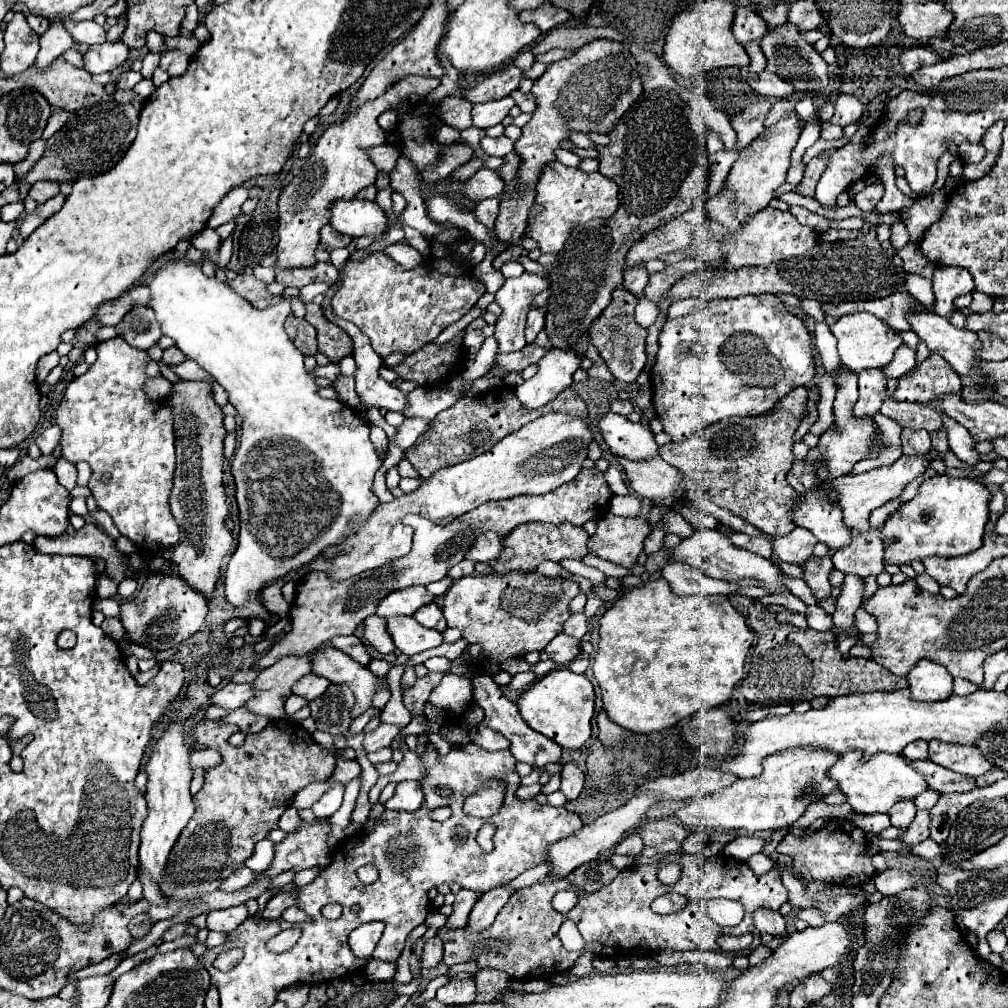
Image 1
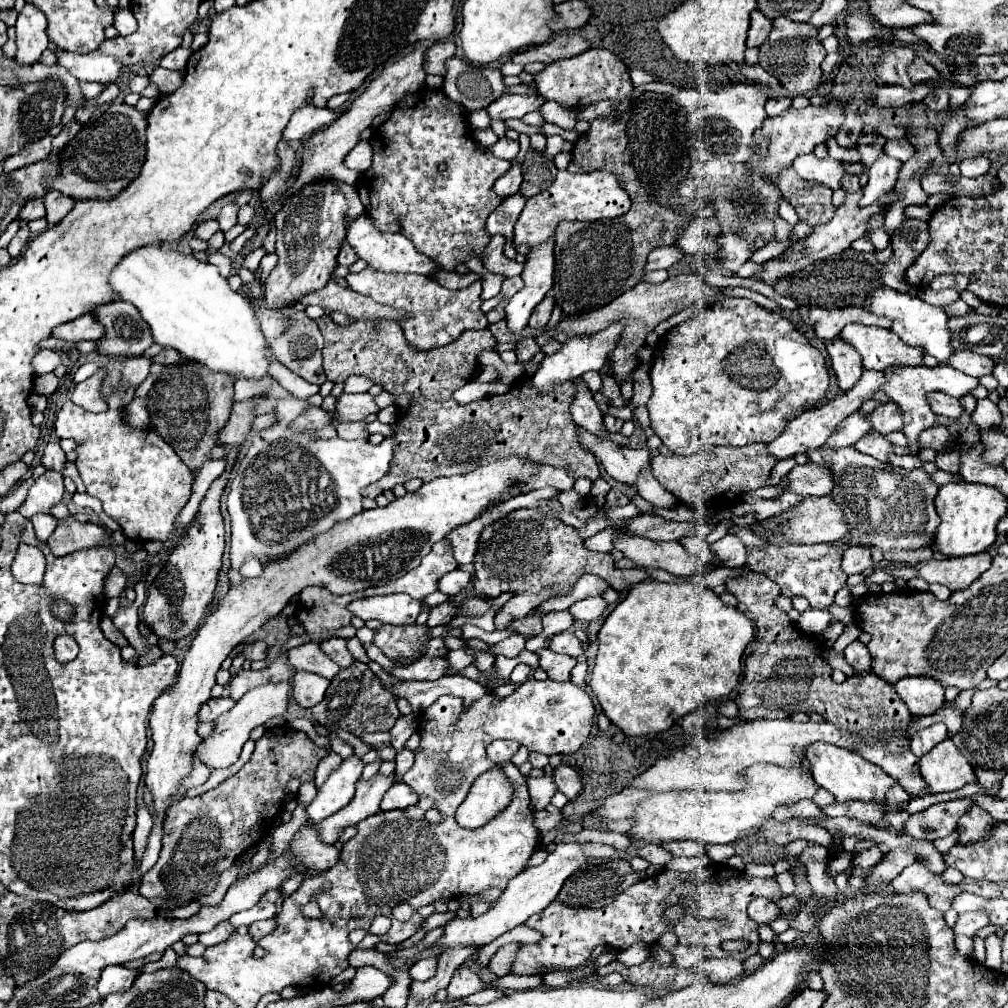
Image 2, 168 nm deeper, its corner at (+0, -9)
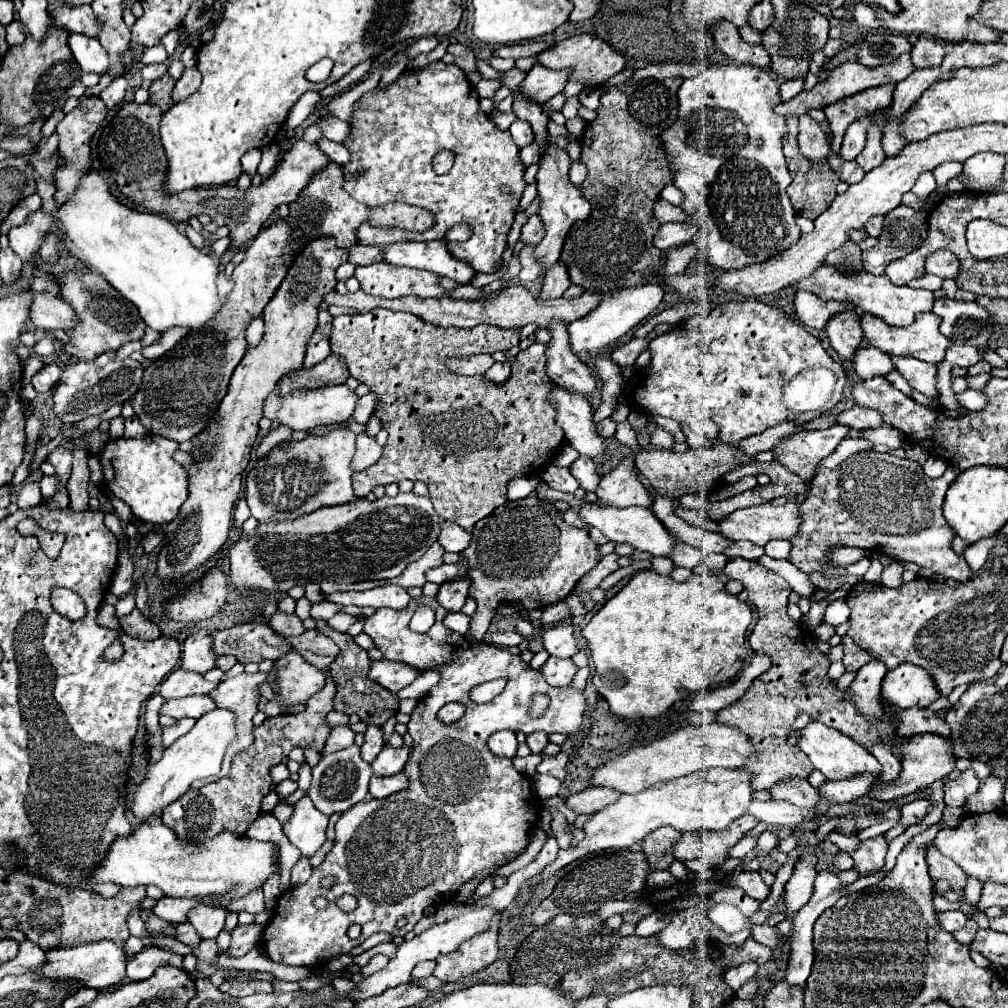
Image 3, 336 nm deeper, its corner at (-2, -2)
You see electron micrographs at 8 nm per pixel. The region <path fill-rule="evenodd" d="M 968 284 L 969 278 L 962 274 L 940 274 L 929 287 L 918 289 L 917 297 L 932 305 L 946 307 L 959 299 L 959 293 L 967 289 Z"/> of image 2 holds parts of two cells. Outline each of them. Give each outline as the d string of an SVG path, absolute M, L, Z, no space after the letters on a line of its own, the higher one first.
M940 274L940 276L934 278L929 284L931 289L956 289L958 293L967 289L969 284L969 278L962 274Z
M929 287L924 289L918 289L918 295L922 301L930 303L932 305L937 305L941 307L946 307L959 299L959 293L956 289L931 289Z

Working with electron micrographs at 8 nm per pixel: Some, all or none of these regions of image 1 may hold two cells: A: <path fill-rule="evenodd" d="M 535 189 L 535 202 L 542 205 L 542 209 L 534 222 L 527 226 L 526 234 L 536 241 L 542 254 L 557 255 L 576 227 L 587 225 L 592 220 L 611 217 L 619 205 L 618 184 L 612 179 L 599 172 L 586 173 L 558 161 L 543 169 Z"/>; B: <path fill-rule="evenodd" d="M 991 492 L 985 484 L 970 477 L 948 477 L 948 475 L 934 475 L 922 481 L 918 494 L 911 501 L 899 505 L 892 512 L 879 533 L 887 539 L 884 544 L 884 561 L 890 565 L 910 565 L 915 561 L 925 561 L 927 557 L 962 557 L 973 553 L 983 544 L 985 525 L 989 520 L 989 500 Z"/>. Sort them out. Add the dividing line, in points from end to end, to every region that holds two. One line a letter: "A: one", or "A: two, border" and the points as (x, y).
A: one
B: one

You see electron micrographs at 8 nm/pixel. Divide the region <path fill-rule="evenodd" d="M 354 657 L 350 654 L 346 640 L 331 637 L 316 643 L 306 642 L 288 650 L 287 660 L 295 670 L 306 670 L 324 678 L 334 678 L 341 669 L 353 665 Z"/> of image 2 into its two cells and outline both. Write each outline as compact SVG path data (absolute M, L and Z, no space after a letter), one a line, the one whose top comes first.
M331 637L326 641L319 643L320 649L324 654L328 655L334 663L340 666L340 669L348 668L353 665L354 657L350 654L346 640L342 637Z
M313 641L288 650L287 660L295 670L306 670L306 672L319 674L328 681L341 670L338 664L322 652L319 643Z

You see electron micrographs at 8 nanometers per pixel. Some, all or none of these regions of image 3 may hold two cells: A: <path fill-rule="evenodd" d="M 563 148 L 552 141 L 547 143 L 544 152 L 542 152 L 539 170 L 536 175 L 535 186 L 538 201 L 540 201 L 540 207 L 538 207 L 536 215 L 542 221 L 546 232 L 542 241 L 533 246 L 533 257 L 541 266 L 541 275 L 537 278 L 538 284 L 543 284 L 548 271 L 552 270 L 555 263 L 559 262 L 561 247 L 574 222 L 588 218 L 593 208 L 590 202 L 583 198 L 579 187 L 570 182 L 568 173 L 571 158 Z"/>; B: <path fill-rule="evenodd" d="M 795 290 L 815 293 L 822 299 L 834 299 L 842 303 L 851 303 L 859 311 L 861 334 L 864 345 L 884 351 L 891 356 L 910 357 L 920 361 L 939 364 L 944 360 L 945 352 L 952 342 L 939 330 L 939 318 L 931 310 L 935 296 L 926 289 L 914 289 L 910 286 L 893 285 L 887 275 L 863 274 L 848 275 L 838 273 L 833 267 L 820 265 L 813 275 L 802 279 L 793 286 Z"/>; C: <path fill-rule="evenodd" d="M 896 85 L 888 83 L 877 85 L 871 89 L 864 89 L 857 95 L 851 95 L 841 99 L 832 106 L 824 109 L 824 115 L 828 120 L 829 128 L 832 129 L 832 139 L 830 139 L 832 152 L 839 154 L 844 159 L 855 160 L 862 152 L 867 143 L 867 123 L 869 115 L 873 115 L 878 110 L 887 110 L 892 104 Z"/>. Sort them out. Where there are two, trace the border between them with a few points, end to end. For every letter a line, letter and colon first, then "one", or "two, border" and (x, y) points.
A: one
B: two, border (931, 312), (921, 313), (909, 325), (894, 327), (873, 314), (867, 312), (860, 313)
C: two, border (865, 121), (856, 119), (845, 129), (840, 140), (839, 154)

